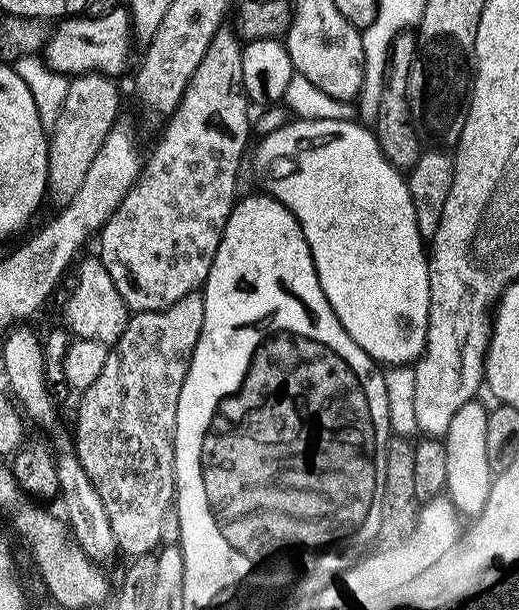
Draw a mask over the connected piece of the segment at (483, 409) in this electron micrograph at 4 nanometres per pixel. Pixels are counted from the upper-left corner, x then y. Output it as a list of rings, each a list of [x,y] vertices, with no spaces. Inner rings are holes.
[[[480,400],[462,404],[450,420],[450,428],[443,436],[446,448],[446,495],[457,507],[461,515],[479,516],[486,500],[490,496],[493,472],[490,463],[486,461],[486,416],[489,407],[483,406]]]

